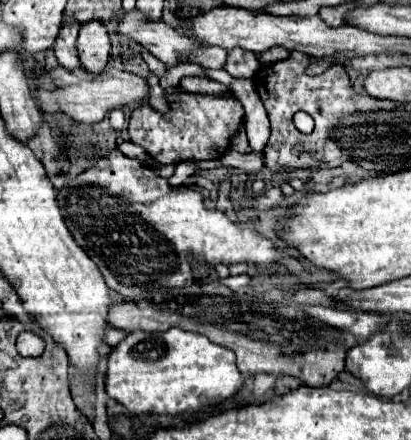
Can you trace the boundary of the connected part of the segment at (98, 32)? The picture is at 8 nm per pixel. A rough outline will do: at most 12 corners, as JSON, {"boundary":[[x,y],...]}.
{"boundary":[[101,21],[81,25],[77,55],[87,73],[101,73],[111,41]]}

